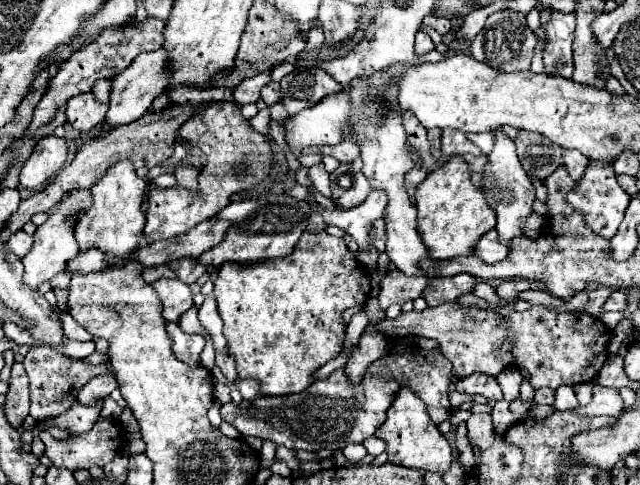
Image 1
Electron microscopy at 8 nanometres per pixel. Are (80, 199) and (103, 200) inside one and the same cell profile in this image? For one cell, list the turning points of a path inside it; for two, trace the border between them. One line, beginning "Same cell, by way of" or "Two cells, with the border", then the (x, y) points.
Two cells, with the border (81, 250), (75, 238), (75, 228), (78, 224), (79, 216), (86, 212), (87, 208), (91, 208), (91, 188)

